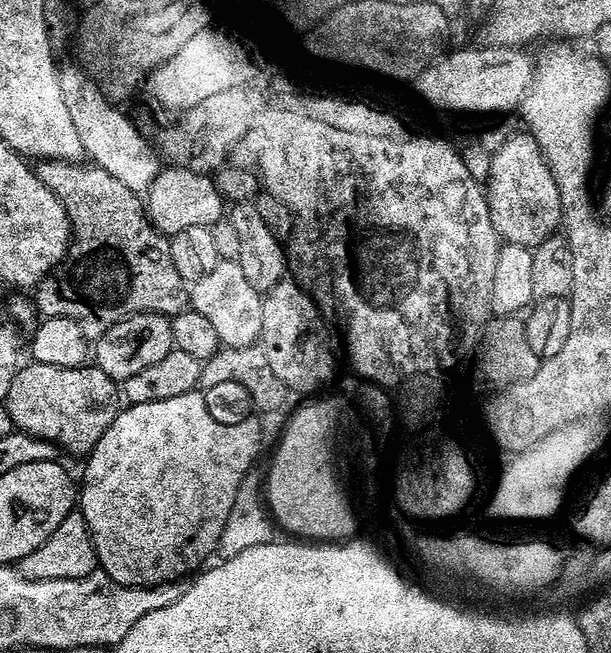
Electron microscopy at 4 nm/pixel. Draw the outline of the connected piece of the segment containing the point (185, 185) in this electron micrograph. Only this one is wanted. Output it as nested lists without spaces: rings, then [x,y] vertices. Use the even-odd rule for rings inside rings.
[[[175,166],[161,167],[146,189],[142,208],[149,225],[153,224],[165,237],[181,235],[185,230],[204,230],[215,225],[226,204],[215,191],[211,177]],[[149,220],[149,221],[148,221]]]

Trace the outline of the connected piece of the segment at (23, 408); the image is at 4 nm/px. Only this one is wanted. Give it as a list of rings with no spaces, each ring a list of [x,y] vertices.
[[[28,362],[14,374],[14,382],[10,382],[10,390],[2,404],[8,409],[13,429],[55,444],[57,449],[64,451],[65,448],[72,456],[84,458],[91,452],[93,446],[98,442],[98,438],[102,438],[102,434],[106,434],[110,422],[116,417],[118,404],[114,397],[117,392],[117,385],[95,366],[63,368],[62,366],[46,366]]]

